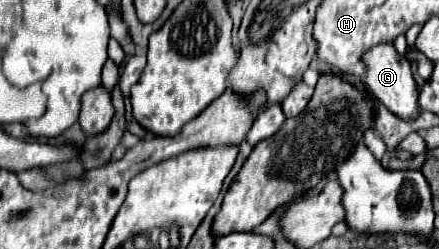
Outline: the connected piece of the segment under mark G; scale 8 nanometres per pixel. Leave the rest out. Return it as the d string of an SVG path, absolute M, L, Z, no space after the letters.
M384 42L384 44L372 46L370 50L366 50L362 60L366 64L364 84L370 90L370 94L378 102L382 102L390 112L394 112L396 116L400 116L404 120L412 120L414 116L418 116L418 106L416 106L418 88L416 88L416 82L412 78L410 62L406 60L406 56L400 56L390 42Z

